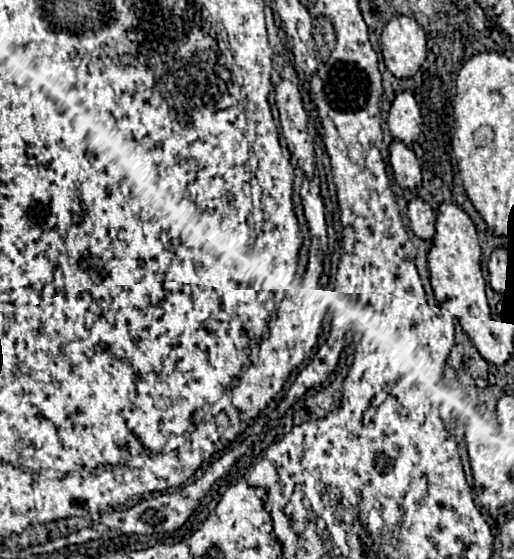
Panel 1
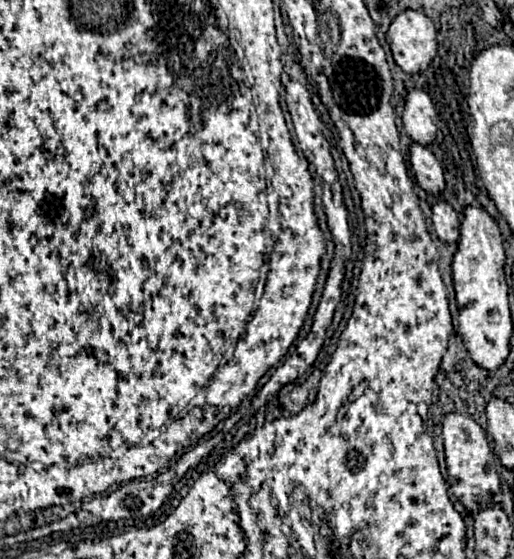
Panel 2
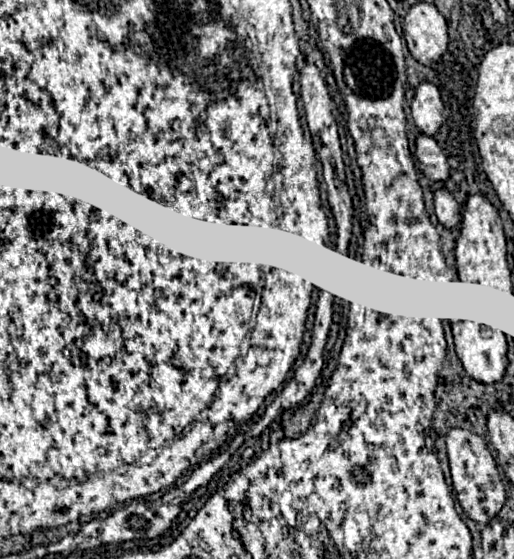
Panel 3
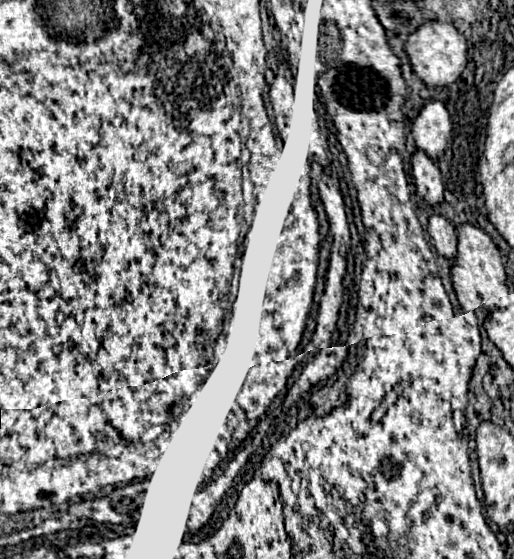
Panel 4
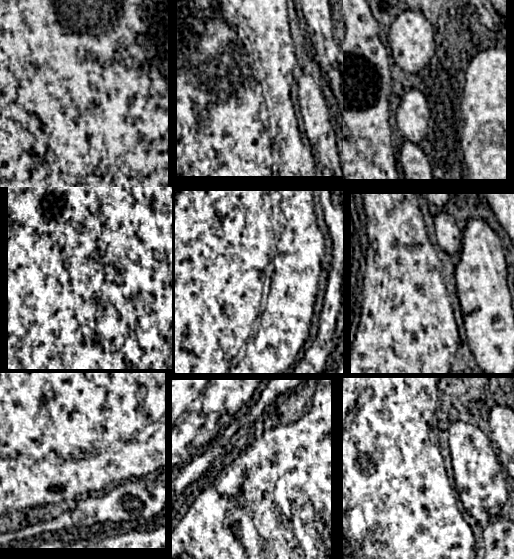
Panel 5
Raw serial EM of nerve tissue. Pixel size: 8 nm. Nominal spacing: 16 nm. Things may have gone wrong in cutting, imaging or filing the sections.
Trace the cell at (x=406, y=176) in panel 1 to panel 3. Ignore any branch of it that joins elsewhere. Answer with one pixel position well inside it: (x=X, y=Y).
(x=433, y=164)

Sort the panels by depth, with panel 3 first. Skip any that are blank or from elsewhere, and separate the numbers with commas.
3, 5, 2, 1, 4

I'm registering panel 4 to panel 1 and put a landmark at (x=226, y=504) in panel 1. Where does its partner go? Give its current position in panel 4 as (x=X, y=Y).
(x=244, y=502)

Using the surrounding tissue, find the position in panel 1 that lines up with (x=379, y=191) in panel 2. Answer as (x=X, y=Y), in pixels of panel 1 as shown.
(x=356, y=185)

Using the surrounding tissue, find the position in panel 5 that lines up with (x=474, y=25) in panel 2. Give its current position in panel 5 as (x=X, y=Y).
(x=471, y=28)

